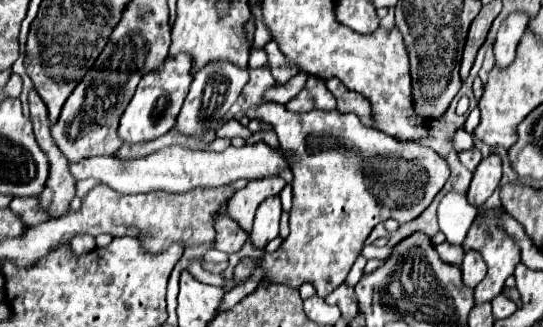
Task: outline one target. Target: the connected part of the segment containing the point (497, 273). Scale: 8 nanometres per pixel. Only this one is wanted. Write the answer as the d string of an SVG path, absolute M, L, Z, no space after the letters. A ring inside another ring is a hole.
M493 220L471 226L463 242L463 249L468 251L471 248L483 254L489 268L487 276L475 286L475 304L485 304L501 294L505 280L521 262L521 252L515 240Z

